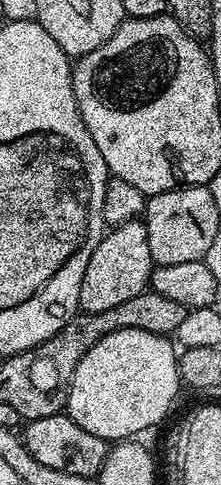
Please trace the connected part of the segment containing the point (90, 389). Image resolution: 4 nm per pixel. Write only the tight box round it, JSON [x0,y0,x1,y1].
[66,329,182,441]

